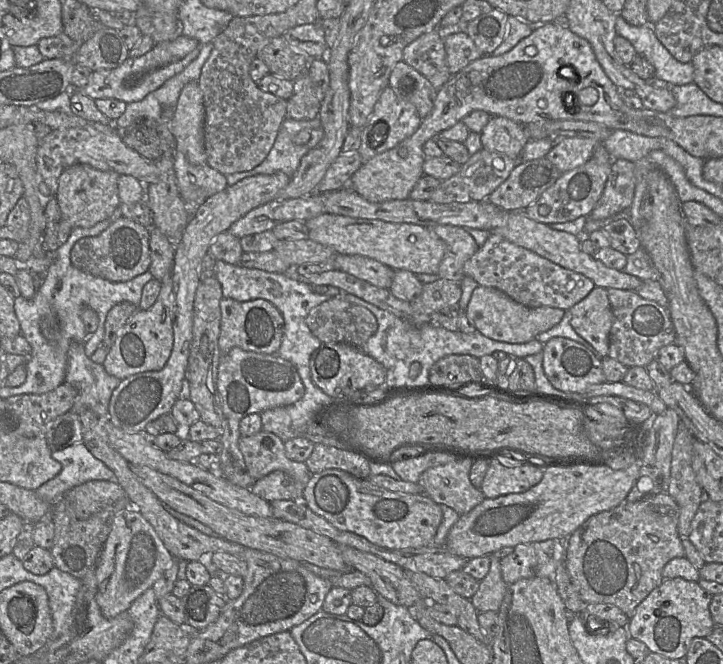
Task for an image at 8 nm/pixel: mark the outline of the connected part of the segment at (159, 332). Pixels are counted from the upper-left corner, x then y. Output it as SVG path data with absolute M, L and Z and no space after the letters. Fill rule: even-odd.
M167 275L161 281L160 294L148 310L133 314L127 323L118 331L113 346L110 348L104 363L105 371L120 380L147 371L159 371L167 363L173 348L174 293L173 279Z

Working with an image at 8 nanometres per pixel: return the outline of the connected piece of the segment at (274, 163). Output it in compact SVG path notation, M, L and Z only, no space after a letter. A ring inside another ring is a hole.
M318 117L311 120L285 118L278 130L274 145L263 162L252 170L225 175L227 185L232 186L247 177L259 174L270 175L279 171L292 177L302 157L310 150L307 144L295 144L294 137L302 130L310 132L315 128L321 128L321 121Z

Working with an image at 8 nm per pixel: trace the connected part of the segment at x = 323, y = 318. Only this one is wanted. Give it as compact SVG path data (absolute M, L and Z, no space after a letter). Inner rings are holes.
M339 295L308 313L305 323L322 343L344 343L362 347L378 329L375 315Z

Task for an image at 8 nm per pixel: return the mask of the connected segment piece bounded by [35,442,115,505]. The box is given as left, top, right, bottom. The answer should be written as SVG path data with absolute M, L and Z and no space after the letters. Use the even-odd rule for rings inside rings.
M83 442L54 451L52 457L62 465L62 470L35 490L40 499L51 505L76 485L90 480L115 479L114 472L97 459Z

